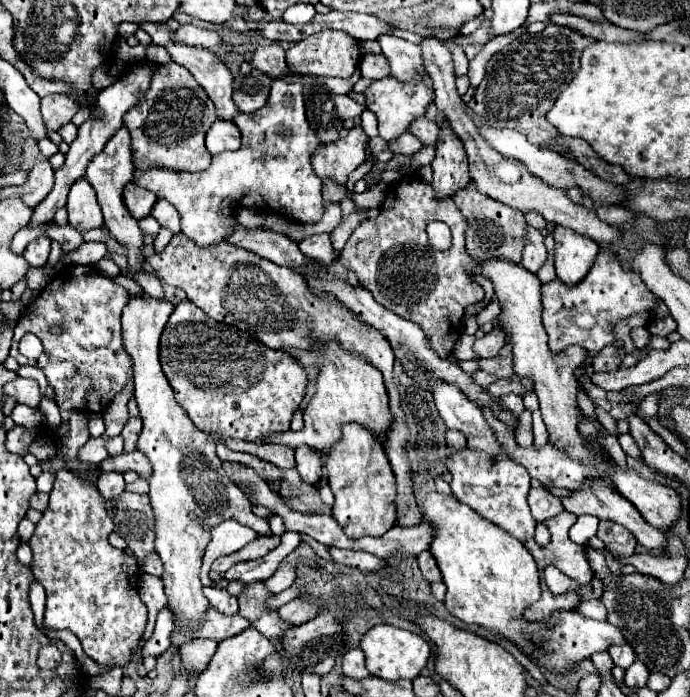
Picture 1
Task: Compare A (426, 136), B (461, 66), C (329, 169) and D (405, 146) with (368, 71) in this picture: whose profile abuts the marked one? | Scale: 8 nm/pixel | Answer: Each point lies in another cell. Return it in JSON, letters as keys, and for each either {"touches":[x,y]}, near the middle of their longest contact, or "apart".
{"A":"apart","B":"apart","C":"apart","D":"apart"}

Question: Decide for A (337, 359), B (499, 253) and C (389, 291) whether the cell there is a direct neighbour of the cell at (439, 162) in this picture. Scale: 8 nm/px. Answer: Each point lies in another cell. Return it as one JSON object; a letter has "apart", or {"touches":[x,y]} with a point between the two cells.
{"A":"apart","B":{"touches":[458,191]},"C":{"touches":[435,193]}}

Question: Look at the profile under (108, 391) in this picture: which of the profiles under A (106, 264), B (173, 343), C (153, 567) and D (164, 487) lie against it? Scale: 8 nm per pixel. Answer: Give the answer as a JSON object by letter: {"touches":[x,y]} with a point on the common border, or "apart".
{"A":{"touches":[102,273]},"B":"apart","C":"apart","D":{"touches":[122,341]}}

